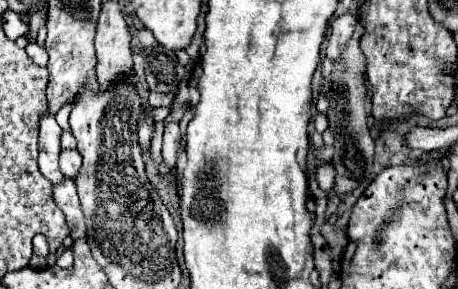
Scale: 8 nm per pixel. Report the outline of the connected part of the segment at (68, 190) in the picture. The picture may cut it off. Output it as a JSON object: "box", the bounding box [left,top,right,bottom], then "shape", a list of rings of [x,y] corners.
{"box":[54,178,86,240],"shape":[[[66,178],[62,184],[54,186],[54,202],[66,216],[66,222],[70,226],[70,236],[74,240],[86,238],[86,218],[82,214],[80,202],[78,202],[74,180]]]}

